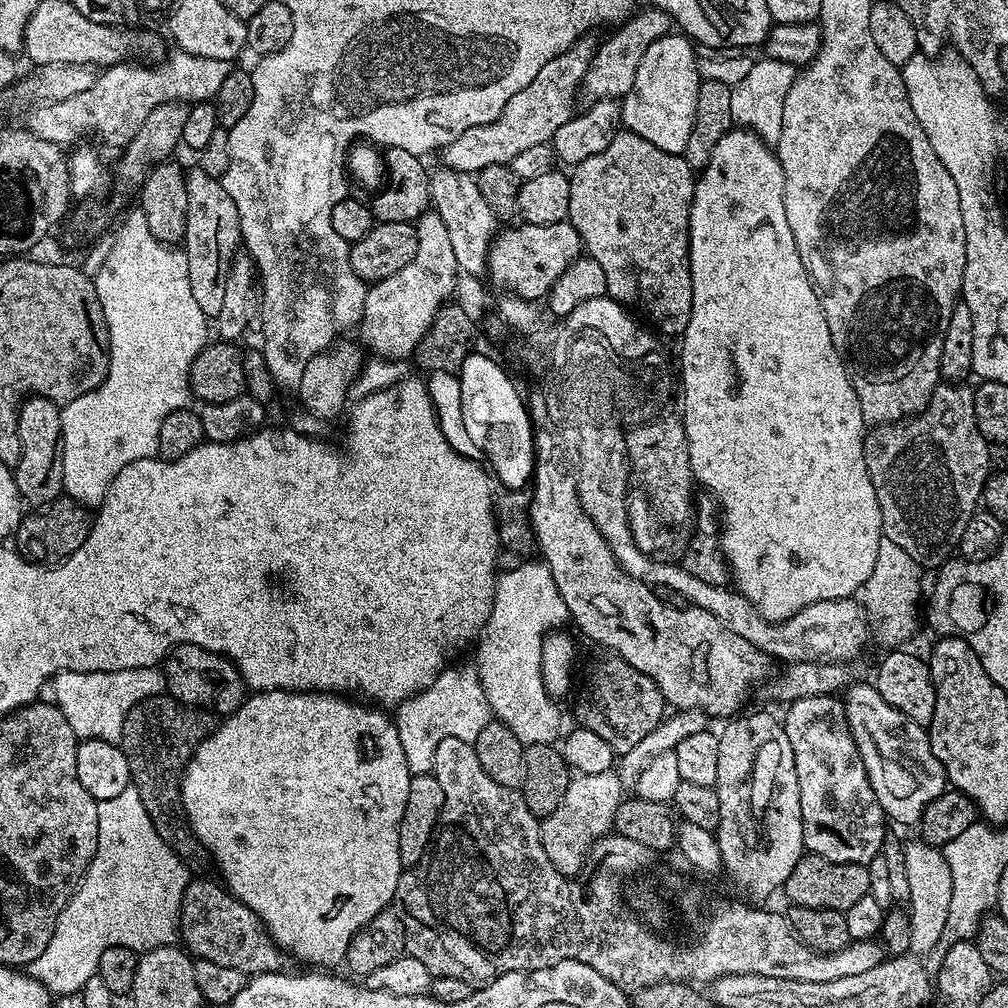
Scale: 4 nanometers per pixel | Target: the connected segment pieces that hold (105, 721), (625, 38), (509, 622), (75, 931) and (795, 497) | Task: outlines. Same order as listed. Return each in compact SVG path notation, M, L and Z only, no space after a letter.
M159 667L131 668L117 672L57 672L50 689L56 697L56 707L66 714L70 730L80 740L119 741L122 722L138 702L165 691L164 673Z
M645 7L645 12L637 11L628 17L615 29L616 32L608 41L597 47L592 64L586 70L582 92L593 101L615 100L619 101L634 86L634 74L638 74L638 62L642 62L642 54L650 47L650 42L669 35L670 21L668 13L657 8Z
M520 562L517 568L512 568L508 573L501 575L496 582L496 593L492 599L492 609L490 610L490 618L484 623L484 631L479 637L478 643L475 645L476 648L476 661L474 661L474 667L478 678L480 679L480 685L482 690L486 694L486 702L488 703L491 715L495 719L499 720L500 723L506 725L510 730L514 730L514 734L525 746L529 744L550 744L555 745L557 741L561 739L562 731L560 732L560 704L556 703L552 697L548 695L548 692L543 686L543 670L542 658L544 639L549 633L553 631L554 624L560 624L563 620L569 619L568 608L562 602L562 598L558 594L558 586L554 582L554 578L550 574L548 565L543 562L537 562L537 564L526 564L530 562Z
M130 786L114 798L99 801L98 846L94 858L71 902L62 910L46 950L26 965L27 975L38 981L53 997L75 997L84 989L86 982L97 975L96 967L98 958L102 958L102 950L122 946L143 954L151 948L175 945L180 926L180 907L189 883L188 865L176 857L166 842L162 842L158 830L154 830L154 822L150 822L150 814L146 814L146 806L142 806L142 798L138 798L136 788Z
M730 131L720 139L718 146L714 146L714 154L710 154L710 162L699 173L696 182L690 214L690 238L694 302L690 310L690 322L682 337L684 345L680 348L680 356L678 352L678 371L682 393L684 392L682 421L695 483L699 487L701 484L702 487L709 488L724 511L724 529L718 532L718 539L728 562L731 583L759 616L773 622L788 620L816 600L855 597L874 568L884 531L882 514L878 510L878 494L874 494L874 482L870 482L870 474L866 470L866 425L862 418L862 406L858 406L858 394L854 394L854 386L846 374L846 366L830 338L826 314L822 314L818 294L802 266L798 246L794 246L794 234L790 234L790 222L786 222L782 166L775 151L752 132Z

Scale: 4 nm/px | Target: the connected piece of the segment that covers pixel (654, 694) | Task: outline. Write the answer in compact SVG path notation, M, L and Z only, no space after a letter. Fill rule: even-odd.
M604 654L601 660L593 662L578 692L579 688L575 693L575 723L586 730L594 730L594 734L603 738L618 756L638 746L638 742L642 742L642 738L646 738L646 734L658 727L666 716L664 696L656 683L615 654Z

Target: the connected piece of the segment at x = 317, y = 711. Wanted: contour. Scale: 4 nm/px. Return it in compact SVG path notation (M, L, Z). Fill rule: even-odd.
M283 690L256 692L245 699L238 711L223 717L213 727L207 738L192 752L180 781L180 797L188 816L188 825L202 842L214 864L216 860L224 875L223 883L227 891L241 900L260 919L261 925L267 928L269 936L281 952L290 956L292 952L294 959L301 960L304 964L314 964L310 966L319 966L324 970L331 969L328 968L331 964L343 965L344 955L354 934L358 934L358 930L366 926L366 922L370 922L374 914L385 911L391 905L388 903L396 900L396 887L402 871L398 854L398 826L402 822L402 810L406 810L406 798L410 794L413 774L406 766L402 738L398 738L393 717L384 712L387 711L340 694Z

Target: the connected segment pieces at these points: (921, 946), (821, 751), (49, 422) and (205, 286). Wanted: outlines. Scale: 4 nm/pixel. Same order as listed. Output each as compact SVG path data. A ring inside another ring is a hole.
M919 838L913 840L904 844L903 856L906 861L907 882L910 885L907 899L911 944L909 951L916 956L927 956L938 944L942 934L947 931L953 882L943 851Z
M832 694L827 696L811 696L810 698L795 700L793 704L787 705L785 712L788 713L782 716L782 723L786 738L790 738L790 750L794 750L794 770L798 774L798 794L802 802L802 834L804 835L805 849L807 849L811 855L821 856L830 862L838 862L839 864L863 864L867 866L875 856L881 855L886 835L886 829L884 829L886 817L882 806L878 802L878 798L874 794L874 790L870 786L870 778L866 774L866 766L858 754L858 746L854 742L852 732L848 728L848 719L844 716L841 701Z
M33 396L24 401L20 406L20 417L16 423L15 435L24 445L19 445L18 459L14 464L17 490L20 492L21 501L28 504L48 504L51 500L59 501L64 492L64 475L62 474L62 458L64 457L64 435L60 421L60 408L52 400L44 396Z
M193 167L193 172L189 171L184 181L186 194L192 192L192 220L186 220L182 241L184 256L192 256L192 273L188 275L190 291L194 294L194 302L198 302L198 310L202 310L204 316L216 318L226 302L226 280L232 269L232 259L242 244L238 210L234 198L226 194L223 183L200 167Z

